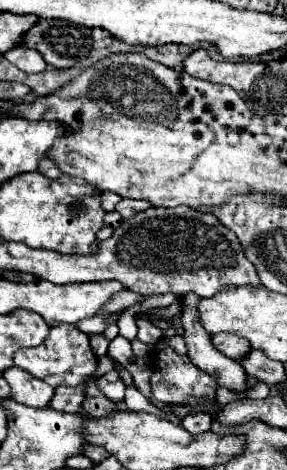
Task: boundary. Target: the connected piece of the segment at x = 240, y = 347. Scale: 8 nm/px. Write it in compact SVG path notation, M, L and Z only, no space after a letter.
M231 333L212 335L212 343L218 347L218 351L222 351L224 355L228 355L236 361L244 359L244 355L248 355L248 351L250 351L250 347L244 339L240 339L240 337Z

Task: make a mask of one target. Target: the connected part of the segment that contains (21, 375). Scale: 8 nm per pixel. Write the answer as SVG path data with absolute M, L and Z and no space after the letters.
M12 367L4 373L6 381L12 387L12 399L18 403L24 403L28 407L48 407L52 395L54 395L54 387L34 379L32 375L28 375L26 371Z

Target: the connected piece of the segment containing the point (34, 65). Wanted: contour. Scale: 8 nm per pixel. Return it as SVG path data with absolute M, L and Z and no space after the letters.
M18 45L18 47L10 49L8 53L4 53L4 57L6 57L12 65L16 65L18 69L22 69L22 71L26 71L26 73L40 73L40 71L44 71L44 67L46 67L42 55L40 55L36 49L28 49L28 47L24 47L24 45Z

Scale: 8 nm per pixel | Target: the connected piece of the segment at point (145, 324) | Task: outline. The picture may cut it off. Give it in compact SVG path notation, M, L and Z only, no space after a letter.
M138 319L138 333L137 338L148 345L152 340L160 339L162 337L162 330L152 324L150 321Z

